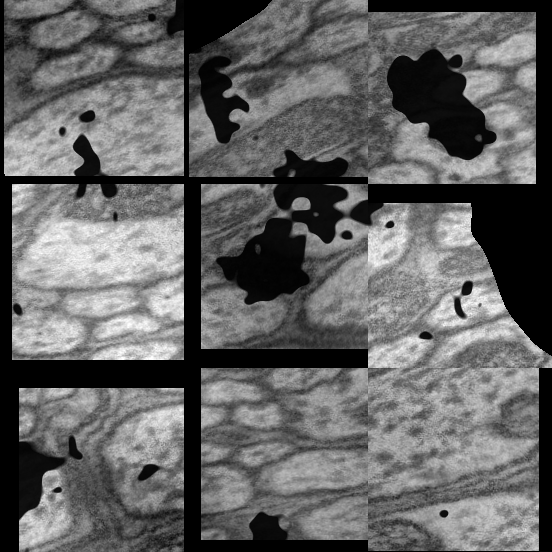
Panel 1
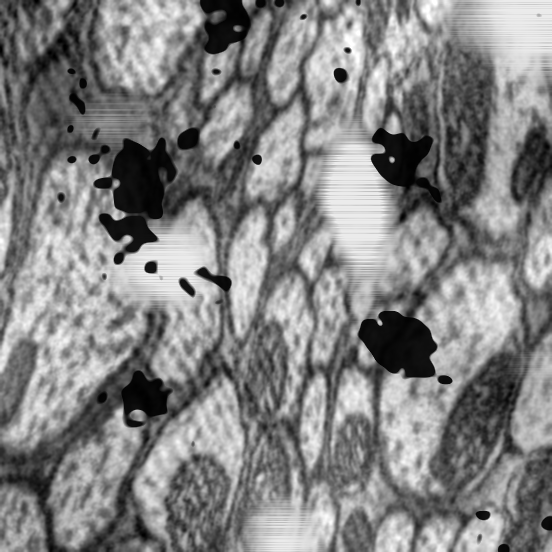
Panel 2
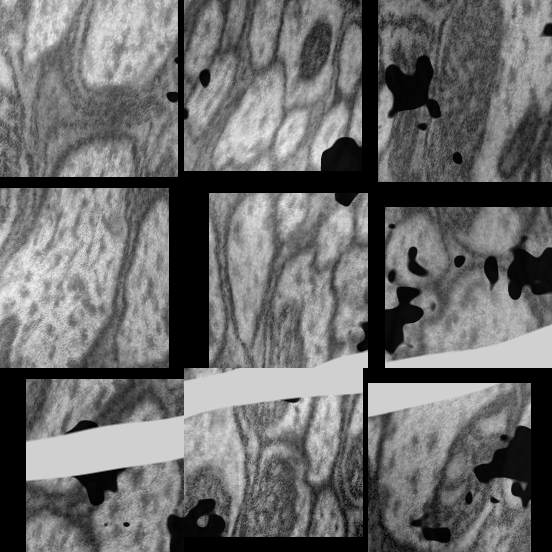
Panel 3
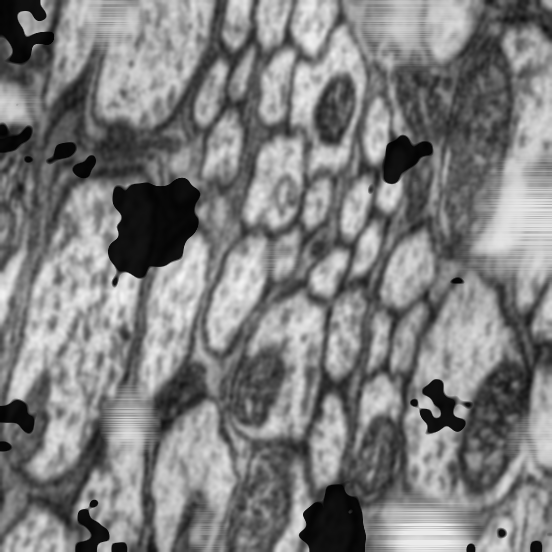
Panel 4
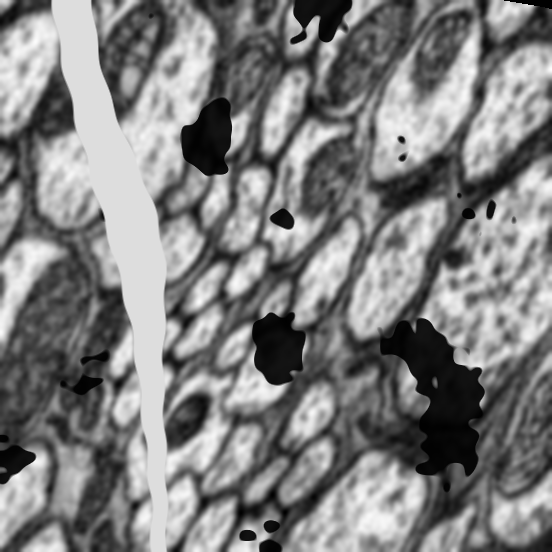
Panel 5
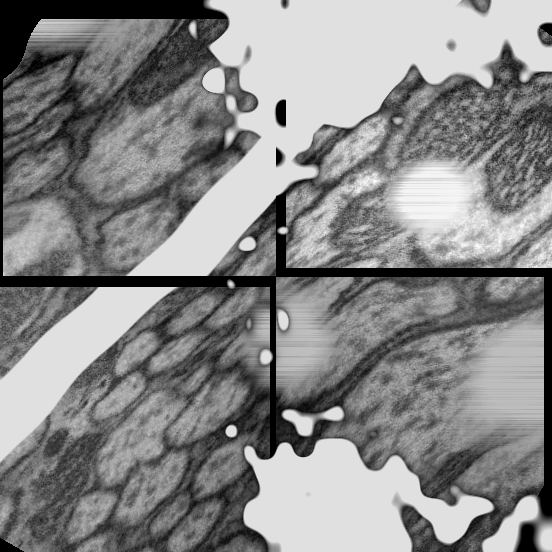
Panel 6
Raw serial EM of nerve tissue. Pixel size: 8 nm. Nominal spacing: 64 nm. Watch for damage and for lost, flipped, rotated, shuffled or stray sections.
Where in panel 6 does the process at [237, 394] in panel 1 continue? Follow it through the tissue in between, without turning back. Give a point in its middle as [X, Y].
[191, 315]

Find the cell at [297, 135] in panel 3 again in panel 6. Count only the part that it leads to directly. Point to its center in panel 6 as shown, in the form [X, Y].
[189, 385]

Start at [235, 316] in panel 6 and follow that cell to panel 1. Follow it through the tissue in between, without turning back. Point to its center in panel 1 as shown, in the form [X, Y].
[270, 414]

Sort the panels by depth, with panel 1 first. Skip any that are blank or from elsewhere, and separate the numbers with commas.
1, 4, 5, 3, 2, 6

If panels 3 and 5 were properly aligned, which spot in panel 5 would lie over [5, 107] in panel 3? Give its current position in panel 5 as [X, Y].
[506, 487]

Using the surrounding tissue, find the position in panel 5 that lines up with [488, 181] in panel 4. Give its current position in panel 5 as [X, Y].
[33, 304]

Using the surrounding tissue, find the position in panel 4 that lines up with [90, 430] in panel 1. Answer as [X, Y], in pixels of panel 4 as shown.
[164, 180]

